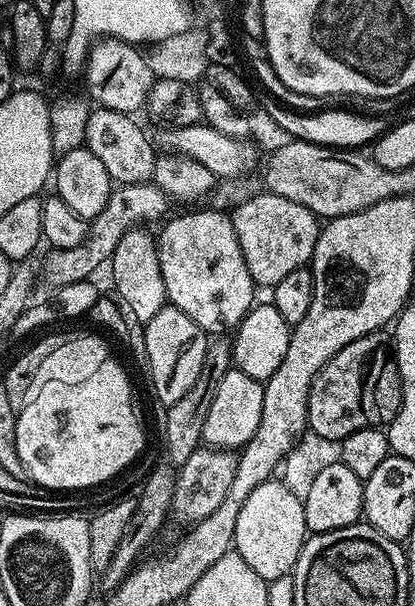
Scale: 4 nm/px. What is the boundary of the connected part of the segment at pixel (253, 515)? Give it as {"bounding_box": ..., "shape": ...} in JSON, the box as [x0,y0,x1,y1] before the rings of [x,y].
{"bounding_box":[233,477,307,580],"shape":[[[271,477],[248,493],[248,499],[244,501],[236,520],[233,550],[244,557],[244,561],[248,561],[248,569],[252,569],[259,580],[282,579],[293,572],[307,538],[302,499],[294,495],[282,481]]]}

